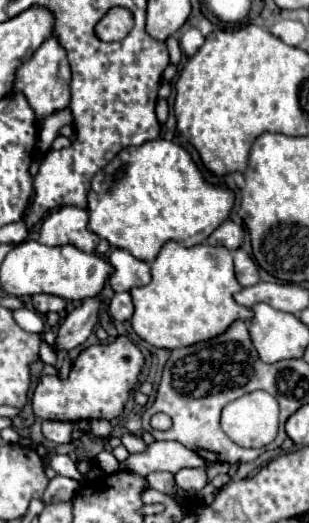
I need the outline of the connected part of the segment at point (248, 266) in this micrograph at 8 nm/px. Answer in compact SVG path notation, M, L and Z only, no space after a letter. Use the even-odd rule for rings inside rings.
M243 249L232 251L234 255L234 273L242 287L256 285L260 281L258 266L251 255L246 255Z

